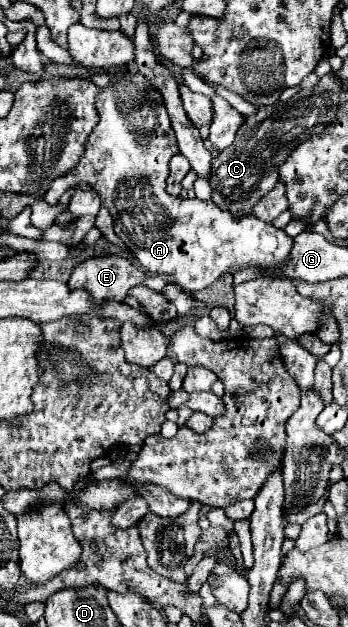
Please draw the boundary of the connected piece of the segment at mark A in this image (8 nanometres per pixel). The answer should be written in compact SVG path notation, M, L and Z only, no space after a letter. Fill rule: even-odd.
M129 71L113 77L113 81L107 85L107 91L101 91L97 95L97 113L99 113L97 129L93 129L89 137L89 145L77 169L61 177L61 181L53 181L47 195L49 205L57 207L61 195L75 183L79 181L89 183L101 195L103 207L111 211L115 233L131 249L131 253L135 253L145 273L177 277L175 283L183 291L191 291L191 293L211 285L233 263L271 265L273 261L285 261L285 257L289 257L289 245L293 245L293 239L285 231L275 229L273 225L265 225L263 221L257 221L257 217L253 215L235 219L229 211L217 209L213 201L203 203L199 199L169 197L169 193L165 191L165 179L169 177L169 161L173 155L179 153L179 149L163 97L157 89L153 89L147 77L143 77L137 71Z

